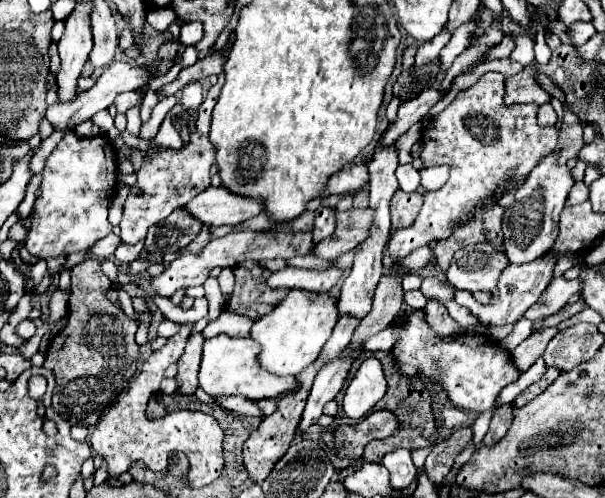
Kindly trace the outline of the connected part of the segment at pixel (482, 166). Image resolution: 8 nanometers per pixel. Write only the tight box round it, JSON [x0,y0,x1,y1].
[387,71,559,261]

